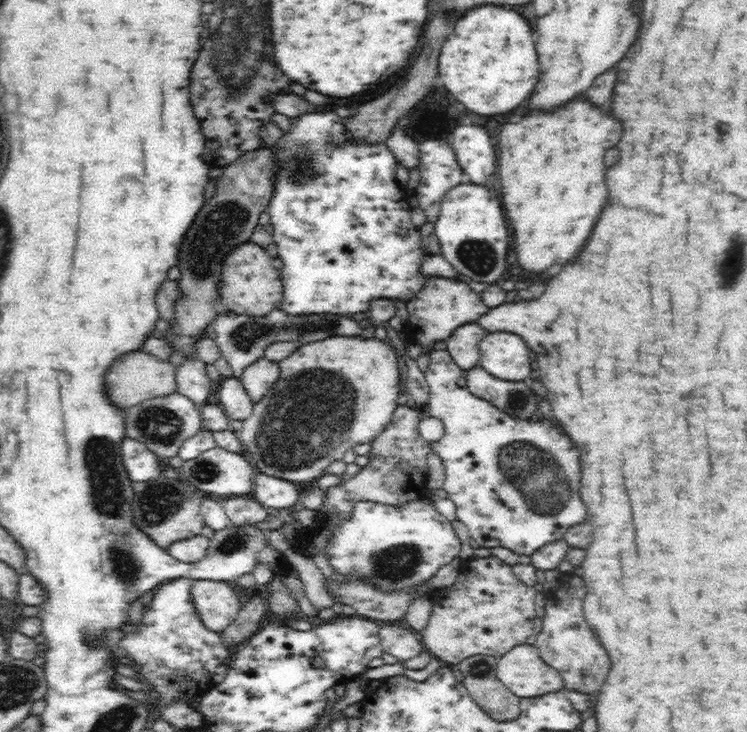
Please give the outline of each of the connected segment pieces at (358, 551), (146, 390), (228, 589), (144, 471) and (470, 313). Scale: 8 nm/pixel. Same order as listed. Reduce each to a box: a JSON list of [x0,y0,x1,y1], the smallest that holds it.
[[327,496,460,592],[103,350,177,409],[190,579,243,633],[119,437,162,481],[406,276,489,342]]

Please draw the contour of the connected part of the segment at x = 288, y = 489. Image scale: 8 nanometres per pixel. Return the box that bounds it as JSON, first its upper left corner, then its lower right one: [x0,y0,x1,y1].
[252,472,300,509]

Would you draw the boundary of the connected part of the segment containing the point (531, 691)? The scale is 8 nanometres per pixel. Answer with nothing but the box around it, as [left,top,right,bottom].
[496,644,564,698]

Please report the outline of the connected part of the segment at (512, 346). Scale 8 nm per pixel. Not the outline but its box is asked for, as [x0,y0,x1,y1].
[479,332,534,381]

